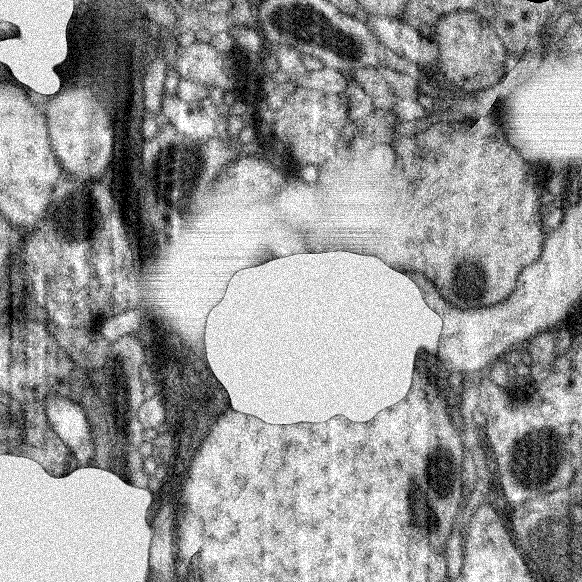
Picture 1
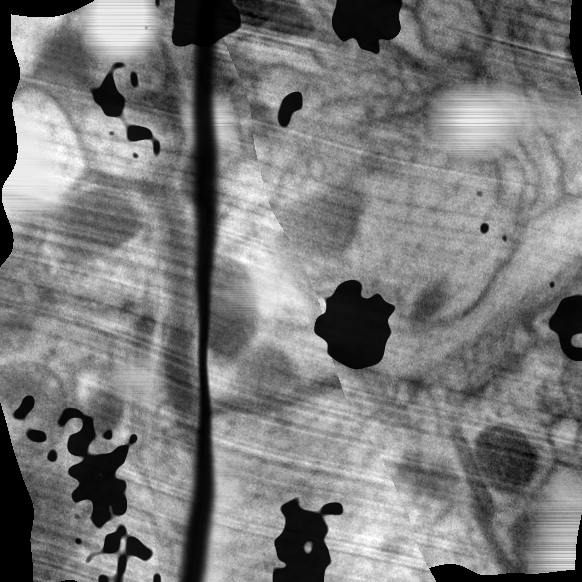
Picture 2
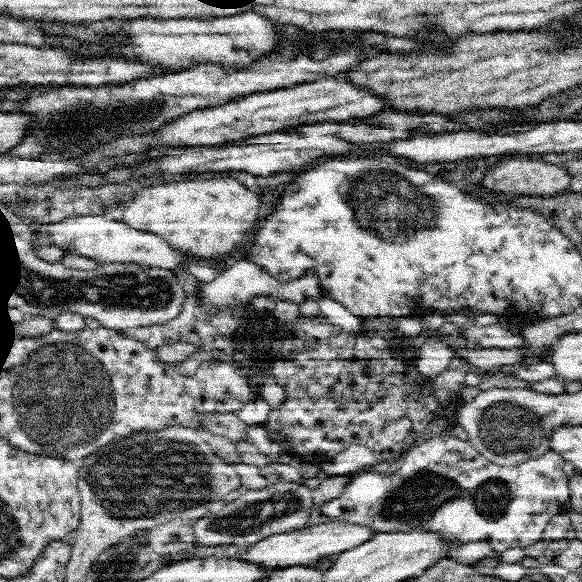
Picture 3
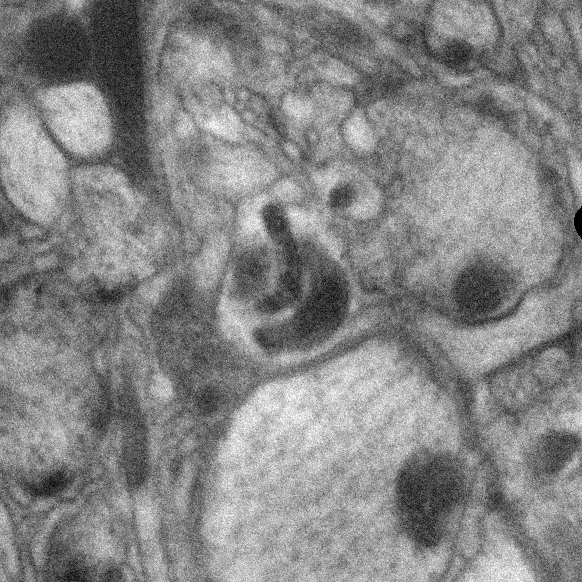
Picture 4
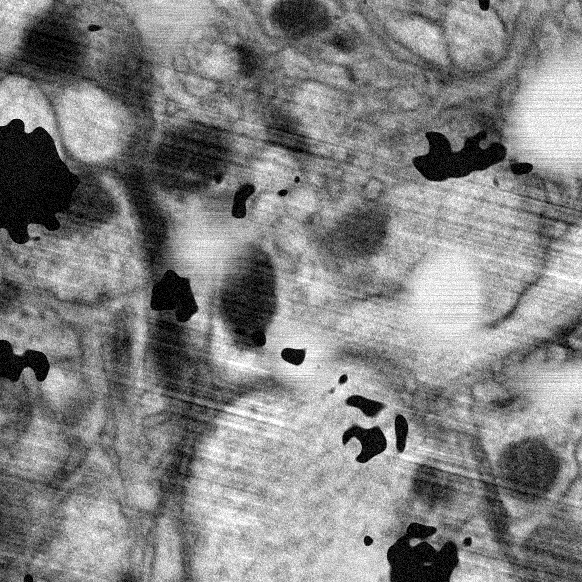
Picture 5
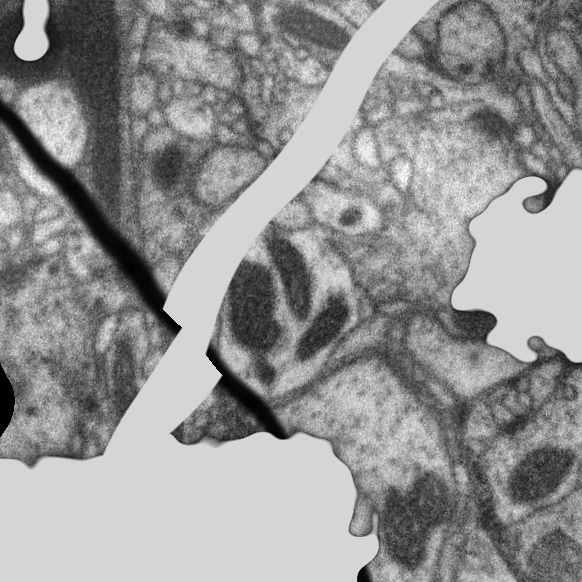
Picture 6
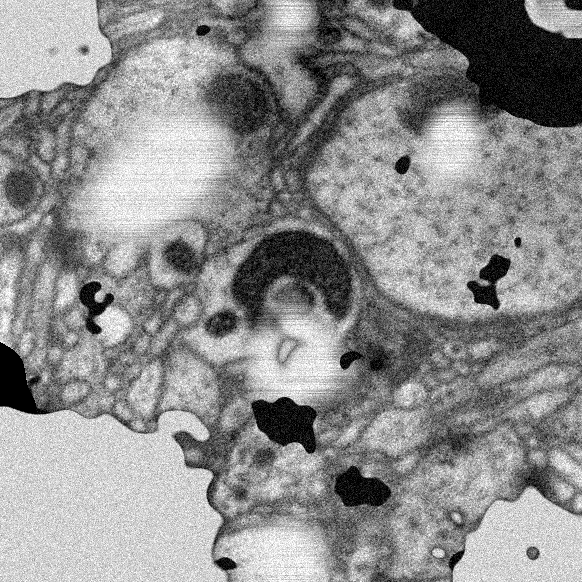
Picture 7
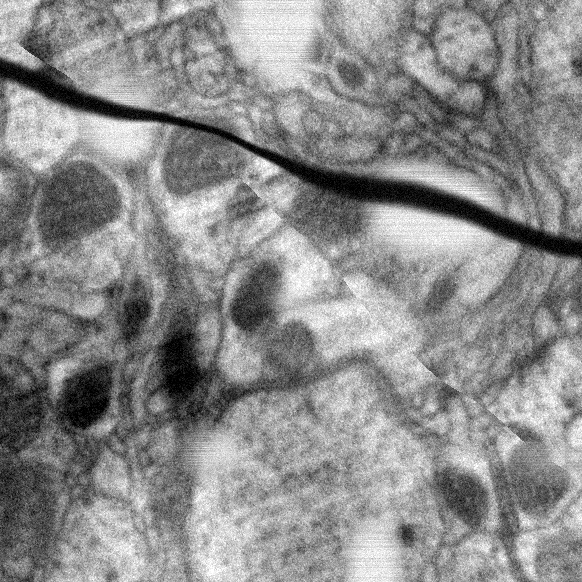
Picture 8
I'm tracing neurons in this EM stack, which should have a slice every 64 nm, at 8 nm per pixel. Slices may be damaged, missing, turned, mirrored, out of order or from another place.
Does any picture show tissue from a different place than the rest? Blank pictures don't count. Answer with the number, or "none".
3

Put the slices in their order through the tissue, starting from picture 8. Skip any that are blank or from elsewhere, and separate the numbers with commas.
8, 2, 5, 1, 6, 4, 7

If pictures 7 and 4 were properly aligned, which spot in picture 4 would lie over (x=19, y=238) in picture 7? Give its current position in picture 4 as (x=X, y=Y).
(x=406, y=39)

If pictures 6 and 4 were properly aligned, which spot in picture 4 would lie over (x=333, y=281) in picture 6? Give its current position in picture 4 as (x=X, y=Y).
(x=324, y=264)

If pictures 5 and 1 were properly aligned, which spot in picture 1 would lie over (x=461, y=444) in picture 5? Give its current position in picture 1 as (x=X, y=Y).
(x=468, y=432)

